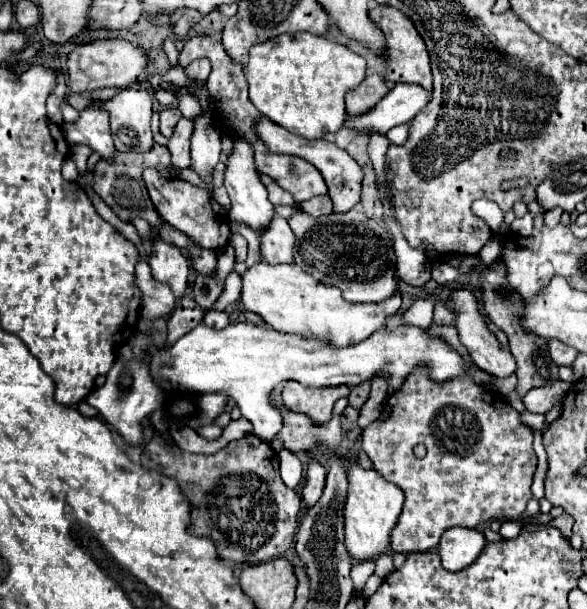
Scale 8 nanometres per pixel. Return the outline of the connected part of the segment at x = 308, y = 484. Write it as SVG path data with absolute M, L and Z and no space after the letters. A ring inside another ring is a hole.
M311 462L307 468L307 478L305 478L305 488L303 488L303 500L307 506L313 506L325 488L325 476L327 468L321 466L319 462Z

